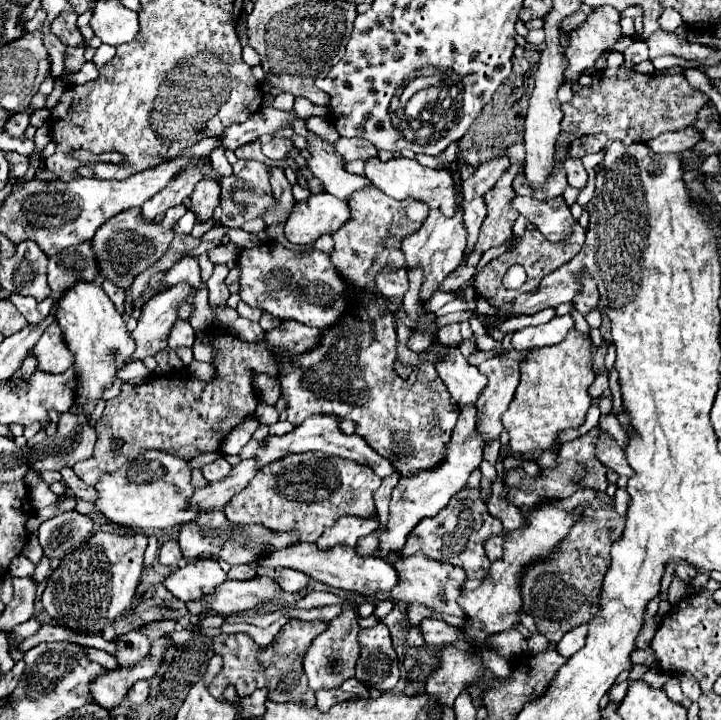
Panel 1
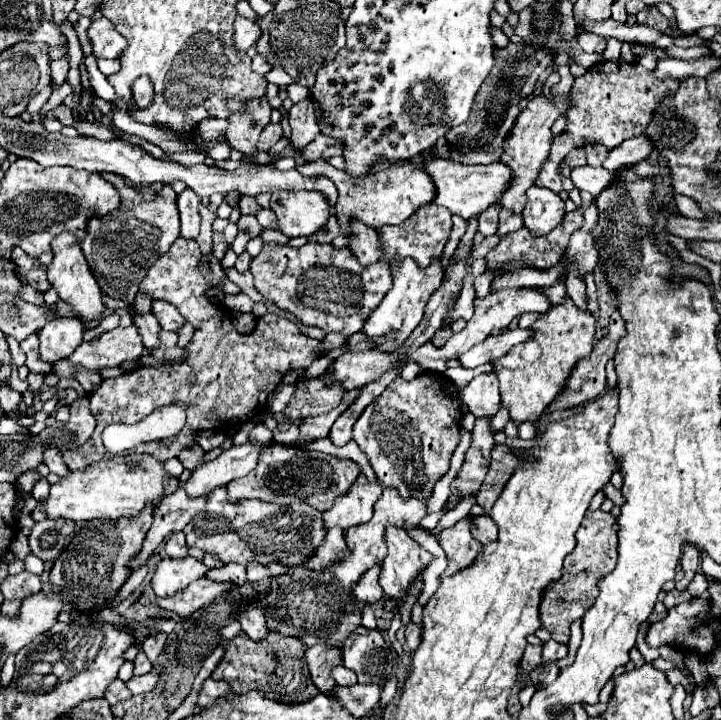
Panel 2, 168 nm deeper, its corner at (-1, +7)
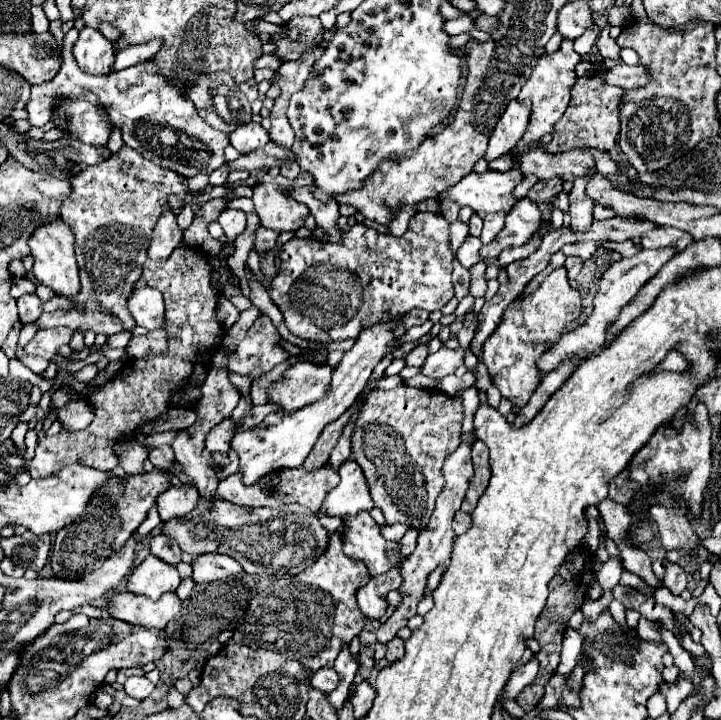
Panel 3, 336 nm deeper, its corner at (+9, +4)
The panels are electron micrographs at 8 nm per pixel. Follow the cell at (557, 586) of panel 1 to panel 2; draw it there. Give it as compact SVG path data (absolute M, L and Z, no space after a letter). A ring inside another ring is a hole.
M595 510L587 512L581 522L581 534L577 534L577 546L567 558L563 560L563 578L555 582L545 594L539 608L539 618L543 628L551 632L555 642L567 644L569 642L569 626L573 620L583 618L583 614L591 608L595 598L599 596L597 582L599 578L607 576L617 564L617 536L615 536L617 518L611 512Z

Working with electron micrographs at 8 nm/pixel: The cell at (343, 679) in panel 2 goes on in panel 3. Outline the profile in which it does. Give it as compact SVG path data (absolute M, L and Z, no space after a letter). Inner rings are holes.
M323 667L323 669L315 671L311 677L311 685L321 691L327 691L327 693L333 691L333 687L337 687L337 683L339 683L339 675L333 671L333 667Z

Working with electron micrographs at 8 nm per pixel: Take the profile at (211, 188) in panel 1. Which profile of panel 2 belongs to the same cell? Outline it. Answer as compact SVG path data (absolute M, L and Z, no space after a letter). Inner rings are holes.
M189 188L177 196L177 208L179 208L179 218L181 218L181 238L195 240L199 236L199 224L201 224L199 202L201 198Z

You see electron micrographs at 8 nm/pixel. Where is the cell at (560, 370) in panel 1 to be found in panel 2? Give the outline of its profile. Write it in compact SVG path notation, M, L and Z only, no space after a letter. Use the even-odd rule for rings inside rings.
M567 296L561 304L551 306L551 310L541 314L529 326L529 330L535 334L527 342L521 342L505 356L493 360L493 368L501 386L501 404L509 410L515 424L525 420L535 422L561 394L575 360L591 352L591 344L595 340L595 318L591 312L579 310Z

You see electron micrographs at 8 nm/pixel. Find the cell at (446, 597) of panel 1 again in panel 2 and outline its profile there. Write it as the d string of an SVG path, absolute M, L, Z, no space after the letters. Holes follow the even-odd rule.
M385 526L387 558L381 564L379 584L389 598L397 598L407 592L411 580L431 562L431 554L407 536L401 528Z

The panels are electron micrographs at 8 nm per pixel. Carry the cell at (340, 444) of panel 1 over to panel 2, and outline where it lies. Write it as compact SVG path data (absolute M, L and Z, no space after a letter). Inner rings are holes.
M263 444L233 446L229 450L223 450L215 460L205 462L191 470L191 478L183 486L187 496L189 498L207 496L207 492L219 488L221 484L229 484L233 478L247 476L247 472L255 468L259 448L263 448Z

